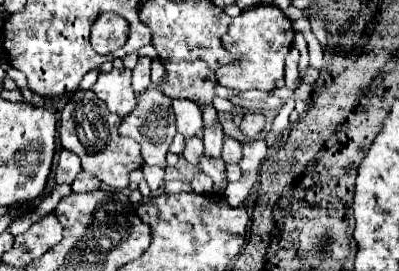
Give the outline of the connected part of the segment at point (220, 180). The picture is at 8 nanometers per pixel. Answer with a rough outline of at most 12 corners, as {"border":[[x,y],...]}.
{"border":[[203,156],[201,170],[213,190],[225,192],[229,180],[223,160]]}

